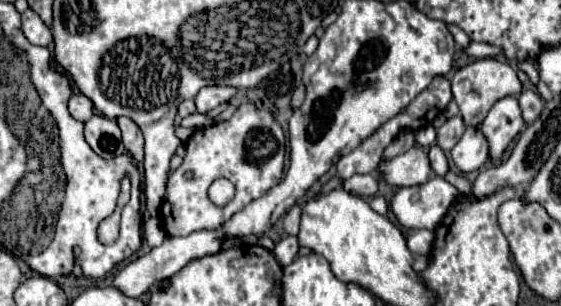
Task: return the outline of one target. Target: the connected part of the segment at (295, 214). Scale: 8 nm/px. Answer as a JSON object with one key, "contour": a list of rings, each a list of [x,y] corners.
{"contour":[[[294,204],[294,206],[288,210],[288,214],[284,216],[284,232],[286,232],[288,236],[296,236],[296,234],[298,234],[300,212],[302,212],[300,204]]]}

